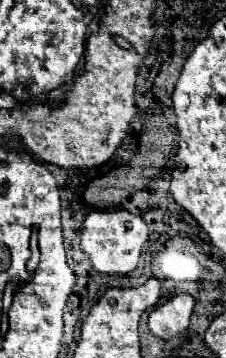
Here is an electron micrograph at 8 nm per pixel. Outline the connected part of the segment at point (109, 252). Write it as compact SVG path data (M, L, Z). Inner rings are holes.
M94 210L86 216L82 222L82 232L80 232L80 248L82 252L90 258L92 266L100 274L130 274L136 270L138 260L140 260L140 250L144 242L148 240L148 226L146 222L130 214L128 210Z

